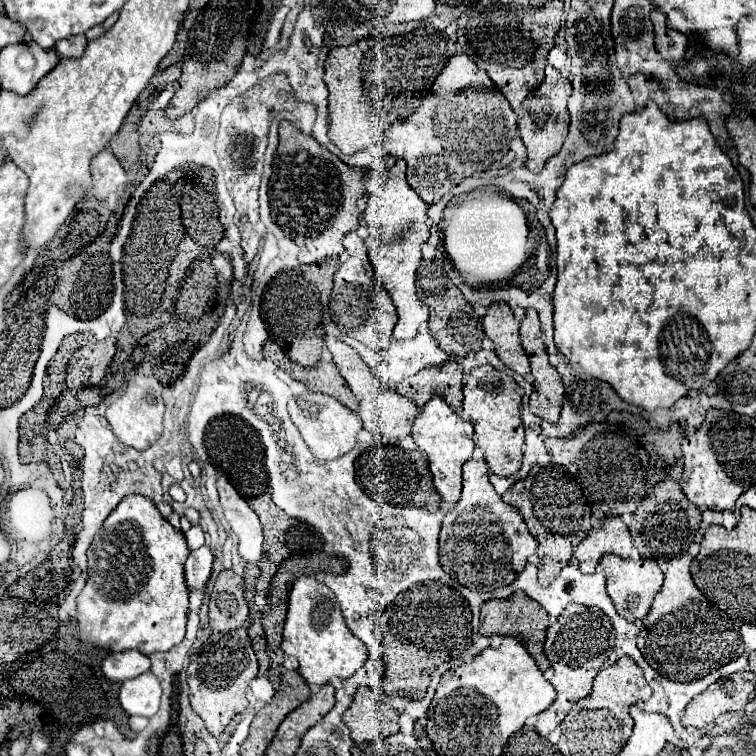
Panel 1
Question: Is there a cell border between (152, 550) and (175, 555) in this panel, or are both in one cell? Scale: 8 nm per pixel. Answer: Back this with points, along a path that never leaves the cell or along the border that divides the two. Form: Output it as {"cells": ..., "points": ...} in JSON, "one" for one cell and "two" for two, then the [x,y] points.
{"cells":"one","points":[[175,553]]}

